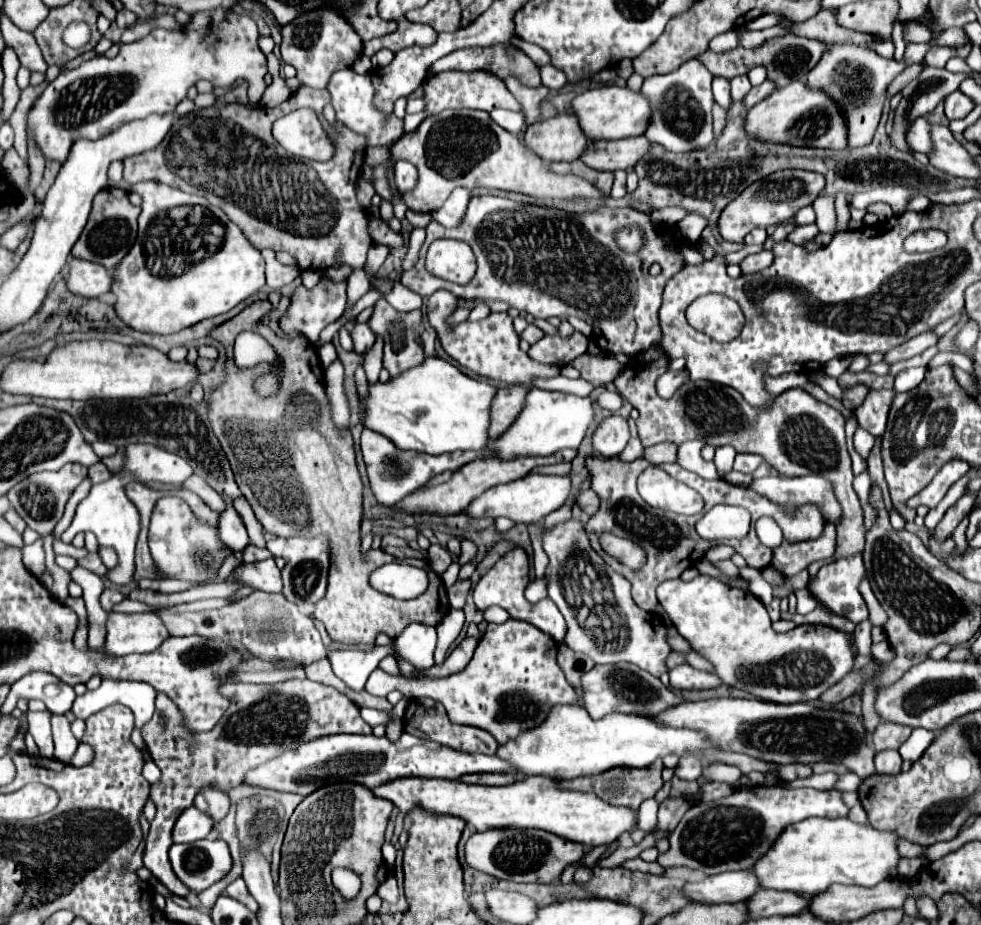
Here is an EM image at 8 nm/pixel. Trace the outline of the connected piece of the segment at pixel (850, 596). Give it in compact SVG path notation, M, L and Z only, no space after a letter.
M849 556L821 566L811 584L811 594L825 604L833 614L839 614L855 624L867 620L869 612L859 594L859 582L866 576L861 556Z

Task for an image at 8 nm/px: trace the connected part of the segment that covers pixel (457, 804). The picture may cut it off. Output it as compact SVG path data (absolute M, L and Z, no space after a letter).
M409 776L375 786L373 794L391 800L403 814L419 806L433 814L463 818L467 824L475 826L477 832L485 832L489 828L539 828L565 840L585 844L589 848L615 842L637 822L637 814L633 810L625 806L611 806L597 798L593 792L559 790L555 786L555 780L545 776L523 778L509 786L479 786L465 784L461 780Z

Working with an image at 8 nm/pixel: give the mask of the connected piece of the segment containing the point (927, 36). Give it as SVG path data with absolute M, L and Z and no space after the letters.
M919 22L919 24L907 26L905 40L907 42L929 42L931 40L931 32L927 30L927 26L921 26L921 22Z

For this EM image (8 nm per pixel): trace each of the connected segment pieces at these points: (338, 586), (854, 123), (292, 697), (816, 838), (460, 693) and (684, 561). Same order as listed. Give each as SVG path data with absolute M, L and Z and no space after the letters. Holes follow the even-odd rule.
M269 300L253 302L241 314L211 332L227 350L229 376L227 382L211 394L209 422L233 466L241 492L251 504L257 520L273 536L291 538L293 534L327 534L331 556L329 584L327 594L317 602L313 616L325 624L333 640L343 644L375 644L379 632L397 638L409 622L437 626L449 612L449 602L443 580L431 569L427 569L427 590L415 600L397 600L371 588L369 574L395 558L381 550L369 550L367 556L361 556L359 526L363 484L355 462L351 432L339 432L331 420L331 402L325 394L323 376L315 376L315 350L311 350L307 338L279 338L267 326L259 324L259 318L269 310ZM243 330L261 334L283 360L285 382L273 398L257 398L253 390L257 374L269 370L269 364L257 364L253 368L235 366L233 342Z
M931 42L909 44L905 48L903 60L895 60L895 58L887 60L879 56L875 50L859 44L833 44L823 52L817 66L807 74L807 88L825 92L841 108L847 126L847 148L859 148L871 144L873 134L879 126L883 104L887 100L889 84L913 62L923 62L929 46Z
M287 680L279 684L225 684L221 686L221 696L229 700L229 708L225 710L223 718L209 730L201 734L189 734L181 724L181 714L177 706L163 694L157 696L157 710L153 718L141 728L141 736L145 740L145 746L153 758L153 762L161 770L161 780L151 784L151 800L157 808L157 816L151 822L151 830L145 840L145 854L143 862L145 868L149 868L173 894L185 896L189 890L177 882L177 876L173 874L173 868L169 866L169 848L173 844L171 832L181 816L183 810L193 806L195 796L203 788L215 788L221 792L229 792L231 788L239 786L245 778L245 772L267 762L269 758L275 758L283 754L285 750L295 750L301 746L301 742L309 742L313 738L319 738L321 734L371 734L371 726L361 718L359 706L353 704L345 694L337 692L333 686L325 686L311 680Z
M807 818L787 826L773 846L753 864L759 888L789 890L801 896L813 896L831 884L875 886L891 876L891 868L899 862L897 834L881 832L873 826L855 824L849 818Z
M509 618L503 624L487 626L473 660L463 672L441 680L407 680L377 668L371 672L365 690L373 696L387 696L393 690L403 692L405 698L429 696L445 706L451 722L489 730L499 744L505 744L521 730L541 724L549 712L549 706L577 702L577 694L557 666L555 654L557 642L553 642L553 638L527 622Z
M589 456L585 460L585 466L589 470L589 480L591 480L591 490L599 496L601 506L599 510L589 518L585 524L585 532L589 536L591 547L602 555L606 563L617 570L619 574L625 576L633 584L633 600L637 606L643 610L653 610L657 604L655 600L655 588L671 578L679 578L679 574L691 566L691 562L703 558L703 554L709 548L709 542L699 538L695 532L695 524L699 520L699 514L695 516L681 516L681 514L671 514L665 510L651 508L645 500L641 500L637 492L637 476L641 470L647 468L645 458L637 458L633 462L623 462L619 458L597 458ZM601 532L613 532L613 534L623 534L623 536L633 536L635 540L641 542L641 546L647 550L647 564L639 570L633 572L621 563L609 556L599 542Z

